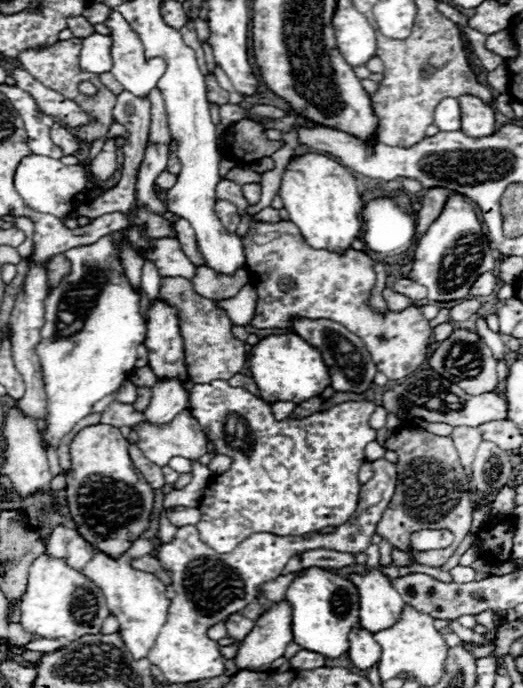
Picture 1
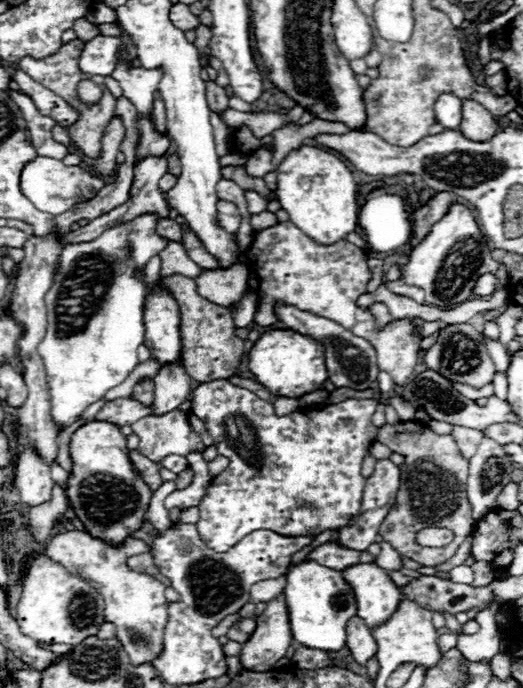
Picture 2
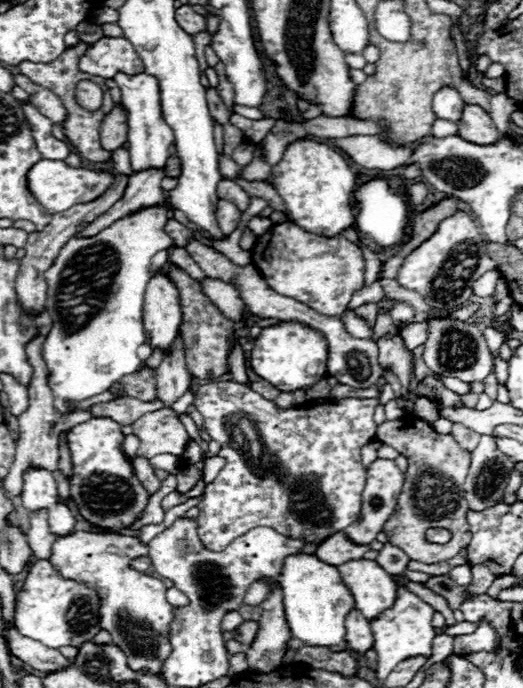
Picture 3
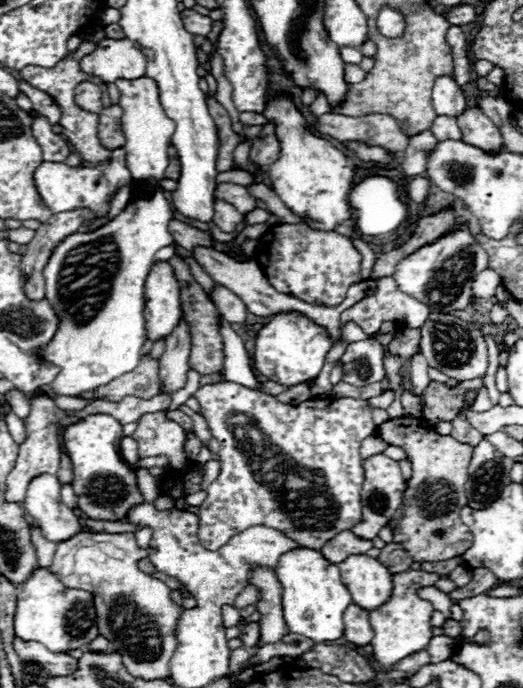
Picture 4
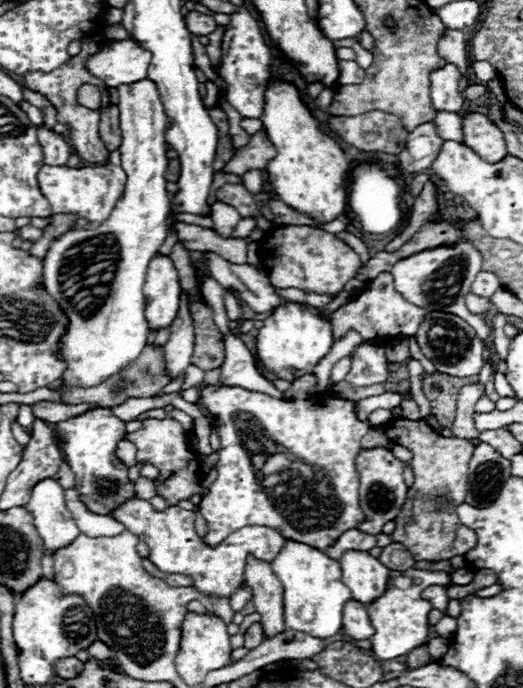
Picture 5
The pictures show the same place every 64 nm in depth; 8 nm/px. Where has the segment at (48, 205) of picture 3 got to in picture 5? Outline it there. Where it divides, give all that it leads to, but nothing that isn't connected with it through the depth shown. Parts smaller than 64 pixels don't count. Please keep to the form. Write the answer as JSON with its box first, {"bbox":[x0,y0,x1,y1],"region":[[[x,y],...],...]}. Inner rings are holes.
{"bbox":[38,152,126,224],"region":[[[112,152],[110,154],[112,162],[104,164],[104,166],[98,166],[98,168],[56,168],[56,166],[48,166],[44,164],[38,172],[38,184],[42,188],[42,194],[46,196],[46,200],[50,202],[52,206],[52,212],[54,214],[76,214],[80,218],[86,218],[88,222],[96,222],[96,224],[102,224],[118,196],[122,194],[122,188],[124,188],[124,182],[126,182],[126,174],[124,170],[120,168],[120,152]]]}

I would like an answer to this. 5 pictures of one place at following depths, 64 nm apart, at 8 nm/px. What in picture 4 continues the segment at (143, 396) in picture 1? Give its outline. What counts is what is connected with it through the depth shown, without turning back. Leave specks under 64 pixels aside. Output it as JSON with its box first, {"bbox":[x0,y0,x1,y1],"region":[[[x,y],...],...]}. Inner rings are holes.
{"bbox":[78,354,162,402],"region":[[[146,354],[140,358],[140,364],[132,372],[118,376],[116,380],[104,384],[92,392],[82,392],[82,394],[78,394],[78,398],[82,398],[82,400],[98,398],[98,400],[108,400],[108,402],[120,402],[126,396],[136,396],[136,398],[148,400],[162,392],[162,382],[160,382],[158,370],[160,370],[160,362],[156,358],[152,358],[150,354]]]}

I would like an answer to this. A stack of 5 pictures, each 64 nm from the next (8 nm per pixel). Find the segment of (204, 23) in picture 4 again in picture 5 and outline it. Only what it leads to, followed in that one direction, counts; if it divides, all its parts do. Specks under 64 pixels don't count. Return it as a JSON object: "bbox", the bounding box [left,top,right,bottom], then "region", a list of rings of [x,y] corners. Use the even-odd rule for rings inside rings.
{"bbox":[186,12,218,36],"region":[[[190,12],[186,16],[186,24],[188,24],[188,30],[192,34],[198,34],[198,36],[208,36],[218,26],[212,16],[206,16],[206,14],[200,14],[200,12]]]}

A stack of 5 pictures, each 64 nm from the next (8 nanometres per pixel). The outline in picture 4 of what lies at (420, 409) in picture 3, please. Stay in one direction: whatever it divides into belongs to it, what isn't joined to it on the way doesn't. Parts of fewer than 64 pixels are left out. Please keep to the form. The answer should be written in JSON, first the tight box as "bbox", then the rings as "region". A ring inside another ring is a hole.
{"bbox":[422,380,482,424],"region":[[[464,380],[458,386],[450,388],[440,382],[430,382],[424,390],[424,410],[422,418],[438,424],[438,422],[452,422],[462,408],[462,396],[468,390],[480,390],[482,380]]]}

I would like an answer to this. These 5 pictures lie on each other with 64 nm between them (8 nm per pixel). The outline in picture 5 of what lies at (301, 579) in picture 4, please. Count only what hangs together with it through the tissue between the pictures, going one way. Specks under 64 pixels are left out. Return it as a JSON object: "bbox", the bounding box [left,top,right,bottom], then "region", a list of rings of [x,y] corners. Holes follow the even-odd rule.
{"bbox":[270,540,352,638],"region":[[[286,540],[270,566],[284,586],[286,628],[306,632],[316,638],[330,638],[342,630],[342,608],[352,598],[352,594],[348,592],[348,586],[340,580],[342,568],[336,560],[308,544]]]}

